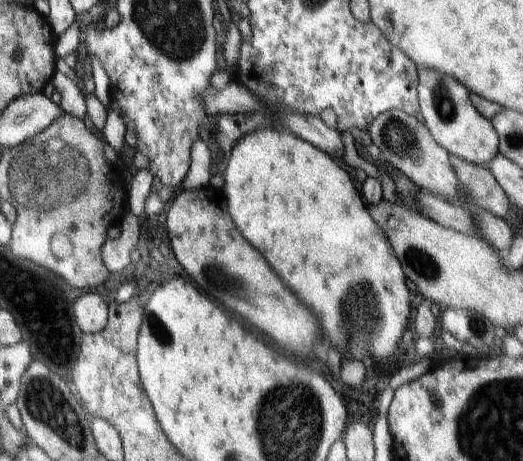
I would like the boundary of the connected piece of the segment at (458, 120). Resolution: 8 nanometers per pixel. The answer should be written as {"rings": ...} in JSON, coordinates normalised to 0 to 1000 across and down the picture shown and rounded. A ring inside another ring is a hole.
{"rings":[[[797,148],[801,241],[807,243],[826,299],[860,336],[883,343],[899,356],[925,362],[954,330],[954,295],[941,265],[925,256],[899,221],[899,200],[872,169],[822,148]]]}

